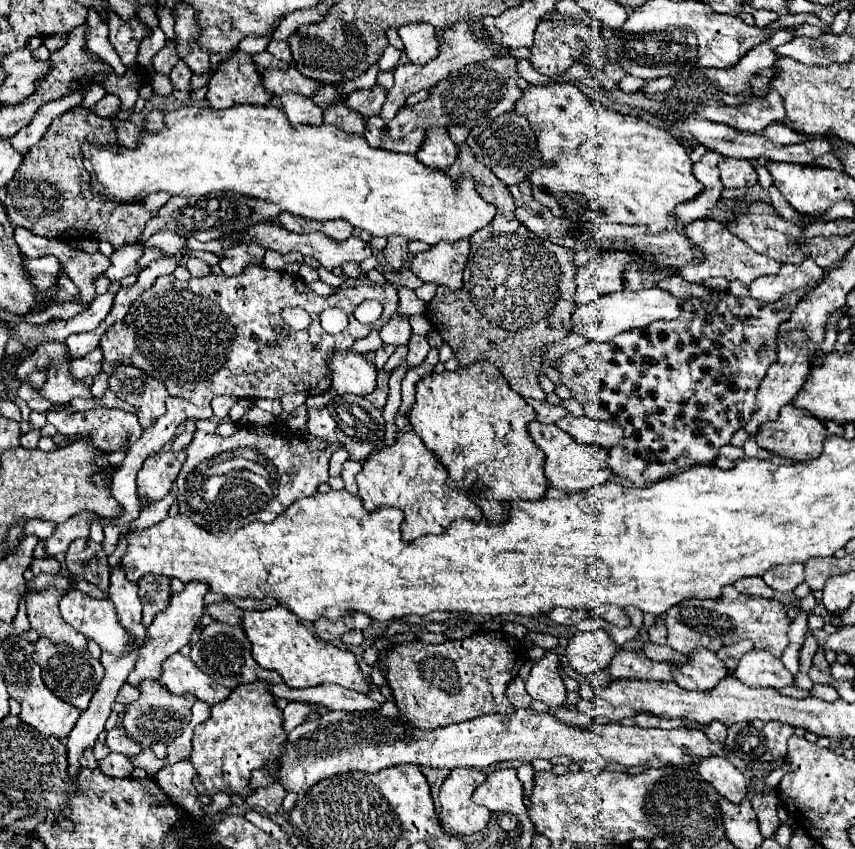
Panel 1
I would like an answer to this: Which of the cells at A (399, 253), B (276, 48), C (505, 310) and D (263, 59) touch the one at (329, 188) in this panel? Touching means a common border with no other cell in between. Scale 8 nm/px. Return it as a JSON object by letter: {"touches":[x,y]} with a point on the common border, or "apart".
{"A":{"touches":[399,235]},"B":"apart","C":{"touches":[479,195]},"D":"apart"}

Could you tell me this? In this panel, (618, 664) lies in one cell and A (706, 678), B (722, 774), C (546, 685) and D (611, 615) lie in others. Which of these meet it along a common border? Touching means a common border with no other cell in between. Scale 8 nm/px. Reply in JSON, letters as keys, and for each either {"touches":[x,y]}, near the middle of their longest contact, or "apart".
{"A":{"touches":[673,671]},"B":"apart","C":"apart","D":"apart"}

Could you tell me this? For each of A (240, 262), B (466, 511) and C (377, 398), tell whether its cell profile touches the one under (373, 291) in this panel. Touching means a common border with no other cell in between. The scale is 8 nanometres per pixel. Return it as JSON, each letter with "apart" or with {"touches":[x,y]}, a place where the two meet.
{"A":{"touches":[242,271]},"B":"apart","C":"apart"}

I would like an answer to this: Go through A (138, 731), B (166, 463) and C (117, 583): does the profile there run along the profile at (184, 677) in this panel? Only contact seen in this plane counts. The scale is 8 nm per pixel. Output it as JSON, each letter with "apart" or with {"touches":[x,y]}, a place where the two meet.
{"A":{"touches":[177,693]},"B":"apart","C":"apart"}

